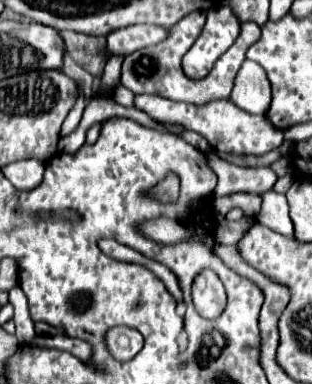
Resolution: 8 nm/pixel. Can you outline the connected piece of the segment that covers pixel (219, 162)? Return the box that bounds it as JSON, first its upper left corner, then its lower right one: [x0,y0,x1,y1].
[206,151,276,198]

